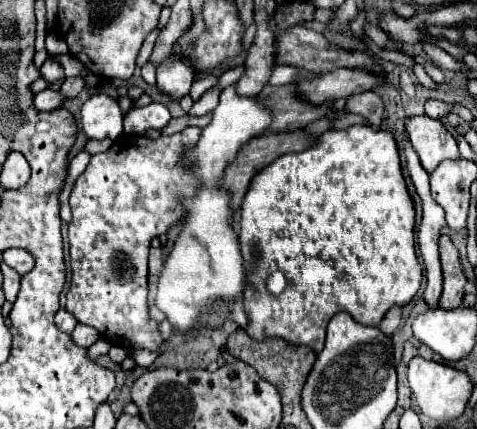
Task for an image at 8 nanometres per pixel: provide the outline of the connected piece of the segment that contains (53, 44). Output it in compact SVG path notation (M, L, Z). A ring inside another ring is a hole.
M48 31L48 35L46 35L45 48L52 55L58 55L58 53L60 55L66 55L68 53L68 45L58 35L54 35L52 31Z

